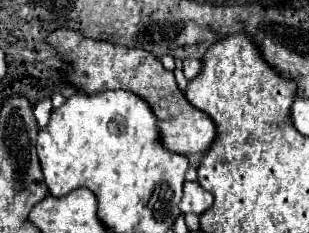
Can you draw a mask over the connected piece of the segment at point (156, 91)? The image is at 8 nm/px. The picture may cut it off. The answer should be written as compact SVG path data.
M58 30L56 34L52 34L52 38L48 38L48 44L68 54L68 60L72 64L72 70L68 70L68 80L76 88L84 92L122 88L142 96L158 116L160 136L164 138L164 146L168 146L170 150L178 154L200 154L200 152L208 152L210 146L214 144L218 130L212 118L200 112L198 108L194 108L186 100L184 92L176 84L174 72L166 70L156 56L136 48L122 48L110 42L82 38L82 34L76 34L72 30Z

